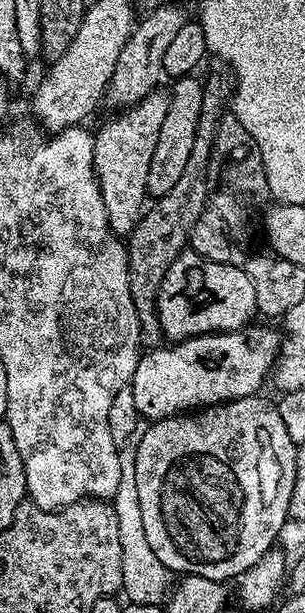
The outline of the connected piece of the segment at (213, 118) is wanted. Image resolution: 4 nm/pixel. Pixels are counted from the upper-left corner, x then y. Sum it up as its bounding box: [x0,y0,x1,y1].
[127,77,231,338]

